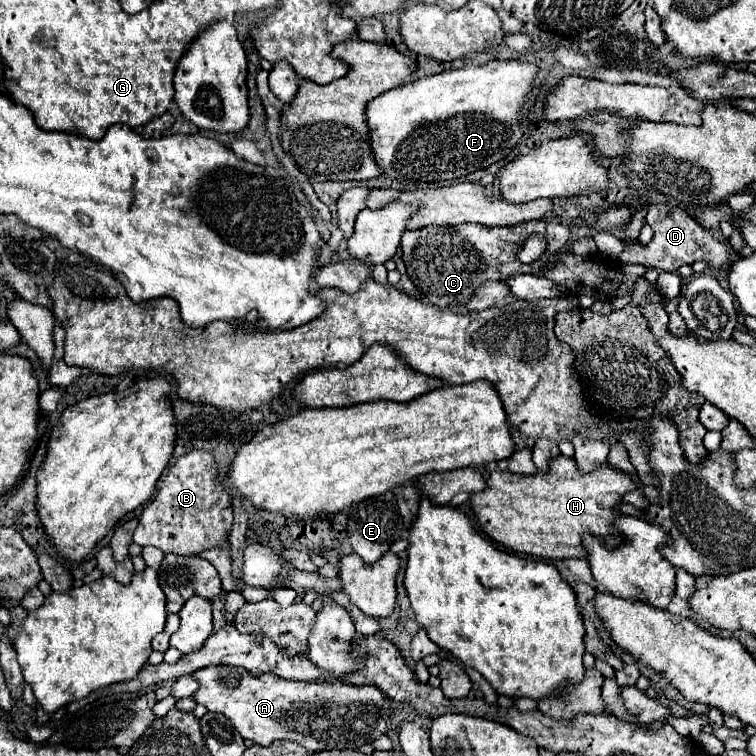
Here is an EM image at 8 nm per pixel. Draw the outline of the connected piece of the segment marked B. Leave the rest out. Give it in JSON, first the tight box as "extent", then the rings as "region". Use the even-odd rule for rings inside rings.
{"extent":[134,450,232,554],"region":[[[192,450],[180,456],[162,480],[156,496],[144,506],[134,542],[140,546],[156,546],[172,554],[200,554],[222,540],[228,542],[232,528],[232,502],[228,490],[216,480],[218,466],[210,452]]]}

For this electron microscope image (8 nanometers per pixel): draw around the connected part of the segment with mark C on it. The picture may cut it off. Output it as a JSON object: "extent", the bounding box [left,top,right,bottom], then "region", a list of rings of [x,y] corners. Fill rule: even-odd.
{"extent":[402,220,570,312],"region":[[[536,220],[536,222],[522,222],[516,226],[504,228],[490,228],[484,224],[460,224],[460,226],[426,226],[414,232],[402,234],[402,252],[404,264],[408,268],[410,280],[422,292],[428,304],[438,308],[450,308],[454,312],[464,312],[462,308],[474,296],[476,288],[482,286],[486,280],[500,280],[504,282],[508,276],[514,274],[538,274],[548,264],[548,260],[558,254],[564,244],[568,242],[570,226],[564,222],[552,220]],[[530,234],[540,234],[546,238],[546,252],[532,264],[524,264],[518,260],[518,250],[522,242]]]}

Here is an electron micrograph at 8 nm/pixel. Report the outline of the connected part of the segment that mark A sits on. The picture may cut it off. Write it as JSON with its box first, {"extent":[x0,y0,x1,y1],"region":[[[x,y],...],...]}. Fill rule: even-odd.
{"extent":[194,666,390,752],"region":[[[210,666],[194,672],[198,682],[198,692],[194,692],[194,702],[206,706],[208,712],[224,714],[232,726],[244,736],[254,740],[260,746],[270,746],[274,740],[292,740],[304,746],[308,752],[322,752],[330,748],[360,748],[362,744],[372,744],[378,736],[386,734],[390,704],[384,692],[372,686],[354,686],[342,684],[342,680],[324,680],[324,682],[304,682],[304,680],[284,680],[274,674],[248,676],[244,668],[234,666]]]}

